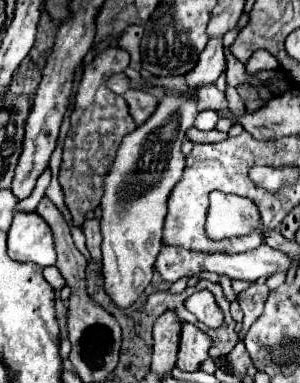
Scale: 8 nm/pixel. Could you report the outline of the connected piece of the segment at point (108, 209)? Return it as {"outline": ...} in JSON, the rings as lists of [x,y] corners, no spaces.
{"outline":[[[165,96],[151,120],[127,134],[103,182],[101,234],[105,292],[119,308],[129,308],[147,288],[161,250],[167,198],[185,170],[181,144],[197,116],[195,96]]]}

